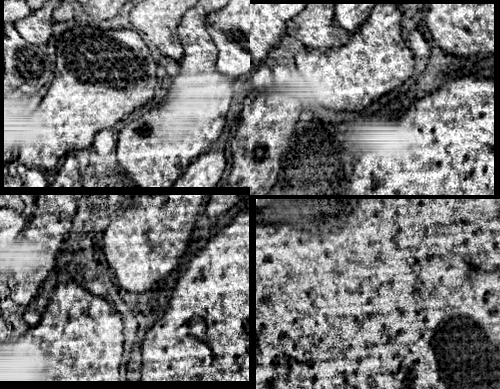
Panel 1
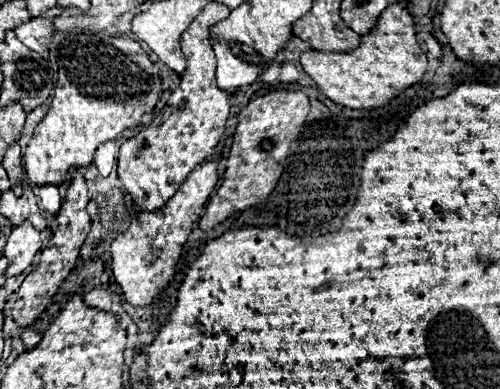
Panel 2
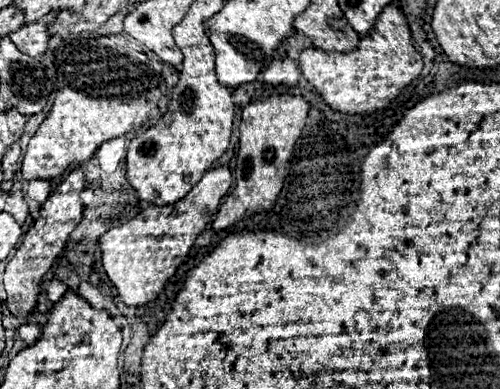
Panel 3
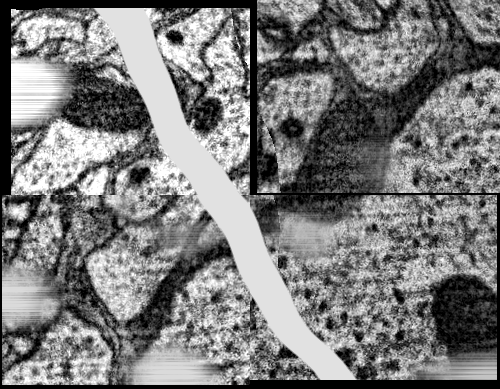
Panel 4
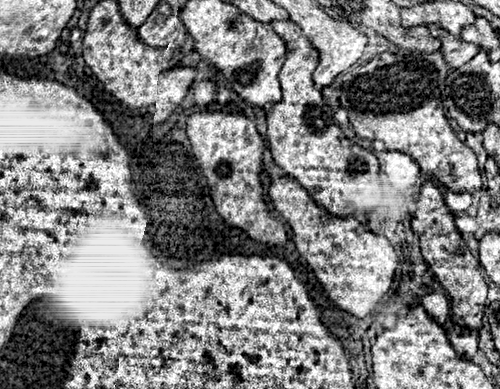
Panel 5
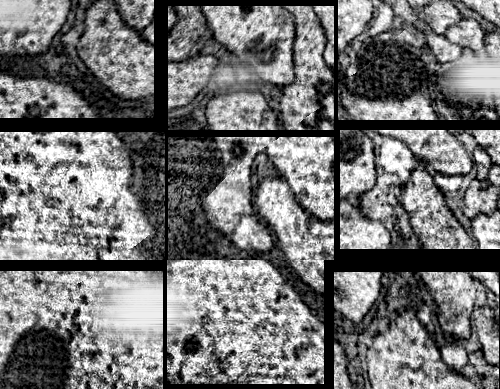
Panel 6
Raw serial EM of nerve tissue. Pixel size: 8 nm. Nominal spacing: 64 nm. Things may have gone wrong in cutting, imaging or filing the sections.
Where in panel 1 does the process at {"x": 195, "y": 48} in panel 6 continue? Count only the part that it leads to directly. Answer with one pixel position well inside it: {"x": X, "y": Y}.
{"x": 316, "y": 26}

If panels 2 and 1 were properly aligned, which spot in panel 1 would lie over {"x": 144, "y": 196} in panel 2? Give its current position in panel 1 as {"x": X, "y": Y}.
{"x": 147, "y": 181}

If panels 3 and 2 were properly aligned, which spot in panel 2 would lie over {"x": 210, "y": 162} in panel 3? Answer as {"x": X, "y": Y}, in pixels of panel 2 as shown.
{"x": 196, "y": 164}

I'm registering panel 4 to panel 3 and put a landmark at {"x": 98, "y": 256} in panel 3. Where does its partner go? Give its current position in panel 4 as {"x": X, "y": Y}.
{"x": 85, "y": 275}

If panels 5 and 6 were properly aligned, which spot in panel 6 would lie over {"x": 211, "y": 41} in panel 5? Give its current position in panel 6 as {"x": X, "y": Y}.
{"x": 232, "y": 23}

